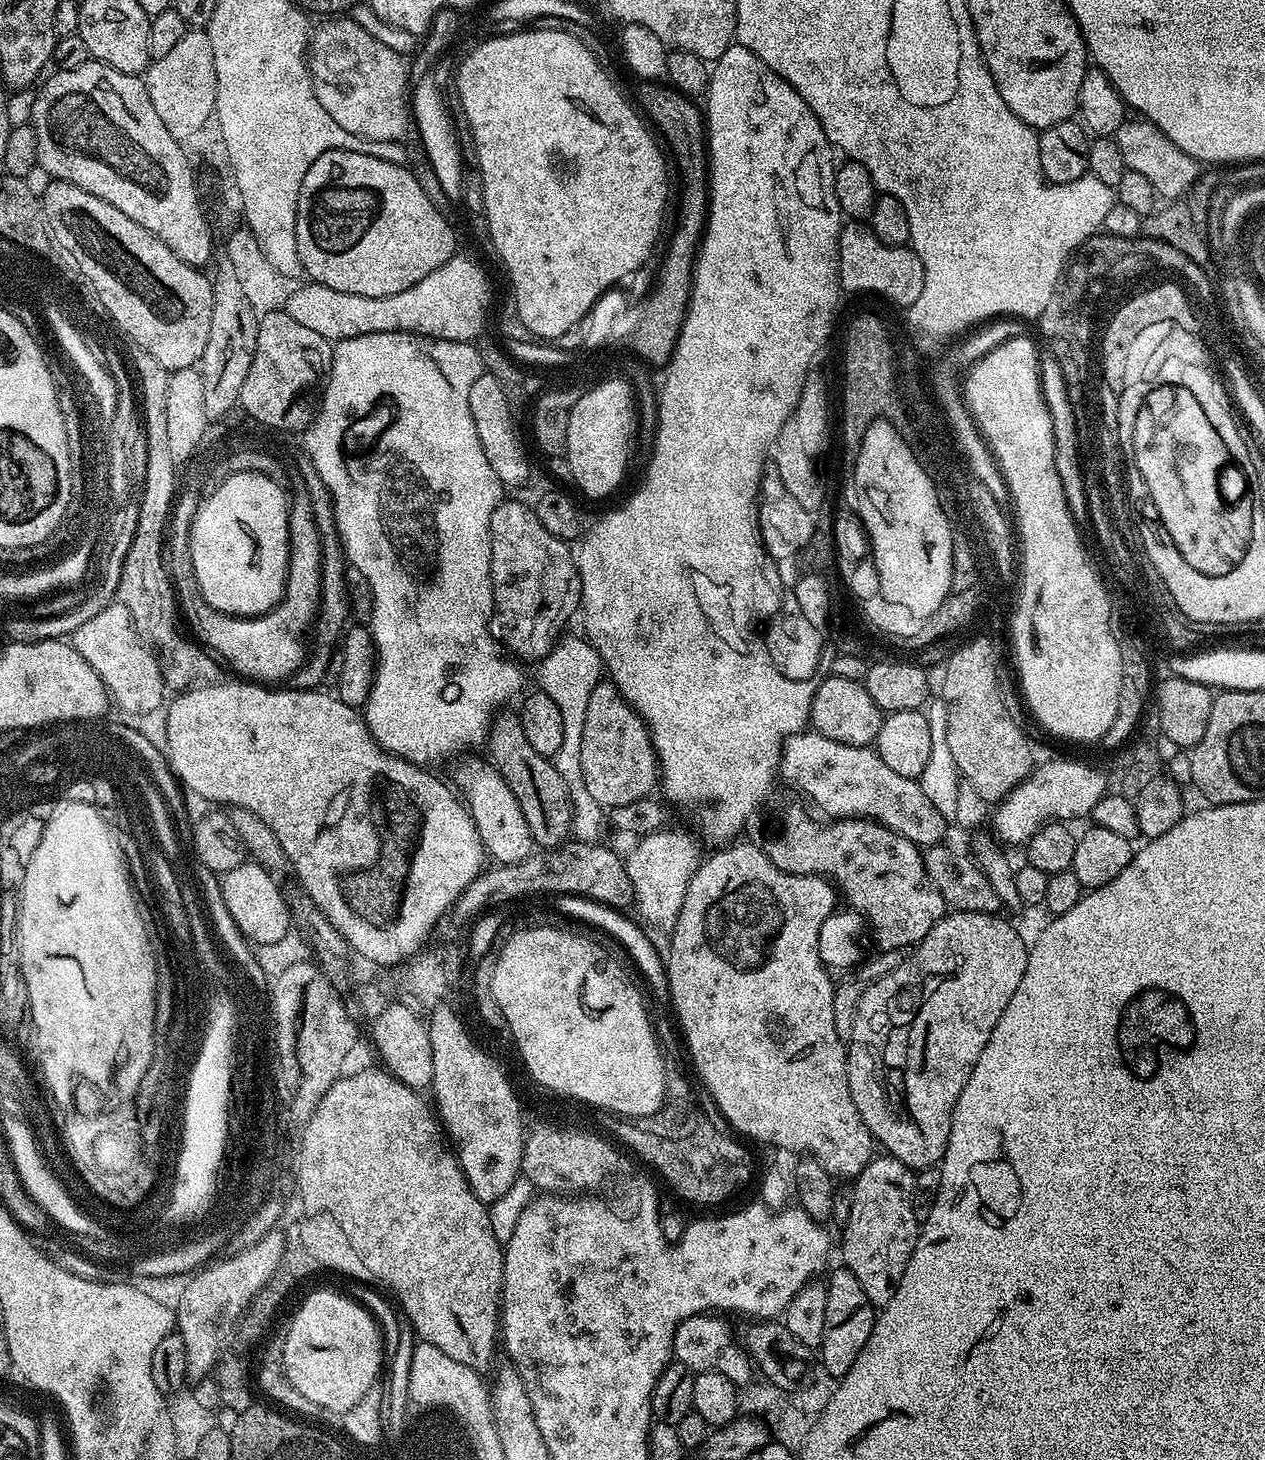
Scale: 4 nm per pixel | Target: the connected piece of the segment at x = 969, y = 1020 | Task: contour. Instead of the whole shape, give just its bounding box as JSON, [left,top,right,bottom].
[847,911,1029,1170]

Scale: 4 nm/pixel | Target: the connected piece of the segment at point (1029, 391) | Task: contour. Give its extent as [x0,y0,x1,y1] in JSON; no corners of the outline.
[962,335,1122,741]

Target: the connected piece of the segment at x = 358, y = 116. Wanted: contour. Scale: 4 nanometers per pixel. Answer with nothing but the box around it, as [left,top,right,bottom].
[310,18,410,142]

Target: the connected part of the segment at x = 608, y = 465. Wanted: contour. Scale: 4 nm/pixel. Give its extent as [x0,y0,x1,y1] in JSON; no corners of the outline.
[566,382,632,496]

